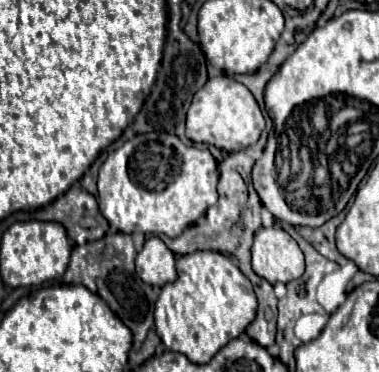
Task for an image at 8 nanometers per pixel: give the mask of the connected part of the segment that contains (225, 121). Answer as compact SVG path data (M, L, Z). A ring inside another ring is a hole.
M227 75L209 79L193 95L191 107L187 111L187 137L195 143L215 145L229 153L257 143L263 129L265 129L265 119L261 115L261 109L259 109L255 97L243 83L239 83Z

